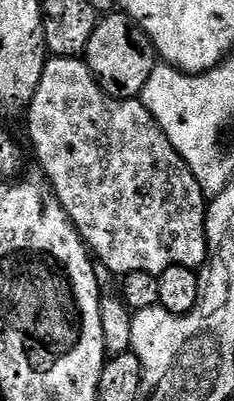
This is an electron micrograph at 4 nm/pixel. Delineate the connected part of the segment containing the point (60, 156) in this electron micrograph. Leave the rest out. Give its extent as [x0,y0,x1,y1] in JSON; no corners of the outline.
[24,56,208,275]

